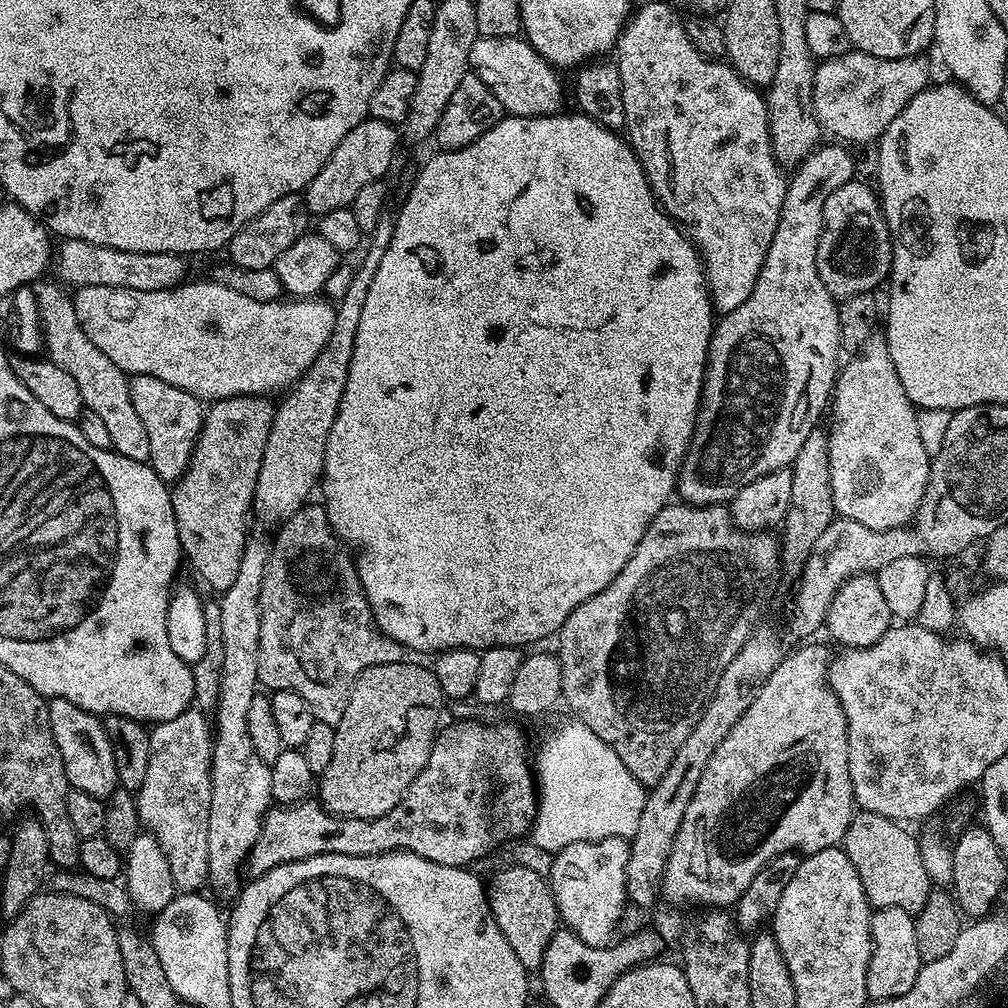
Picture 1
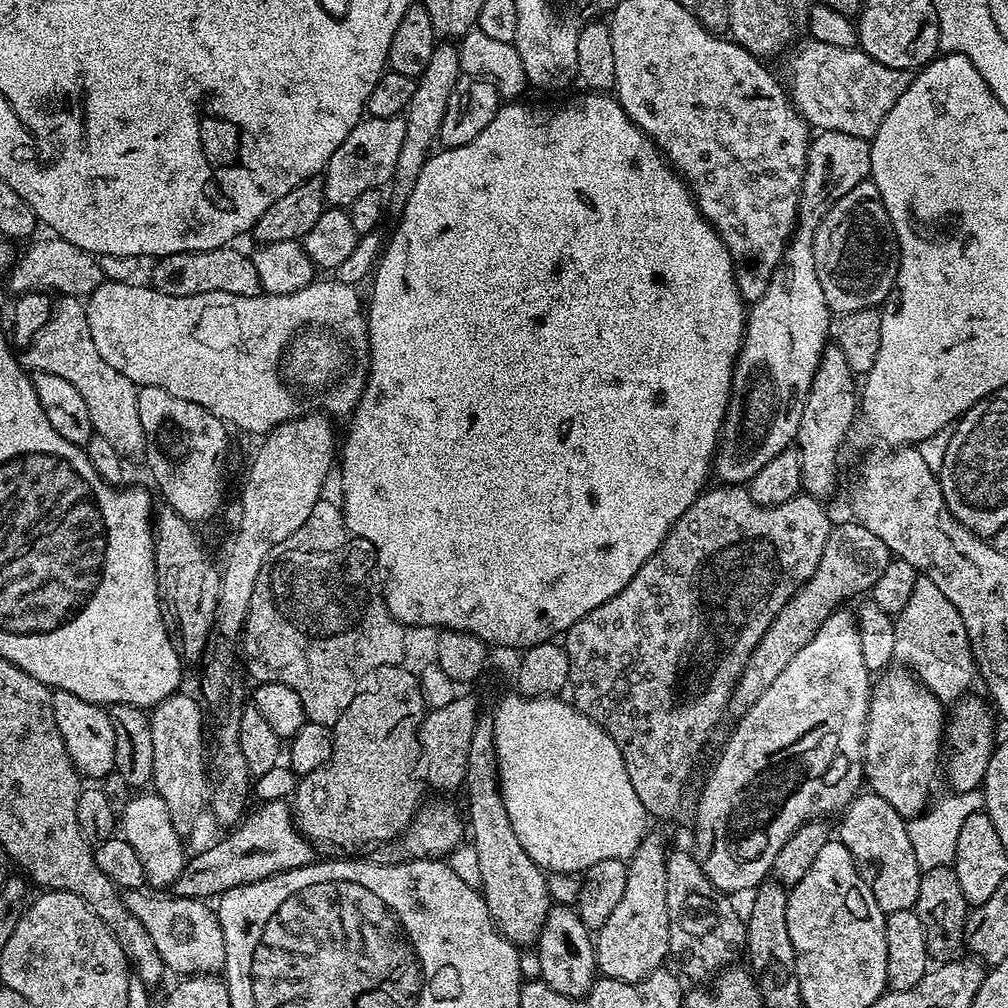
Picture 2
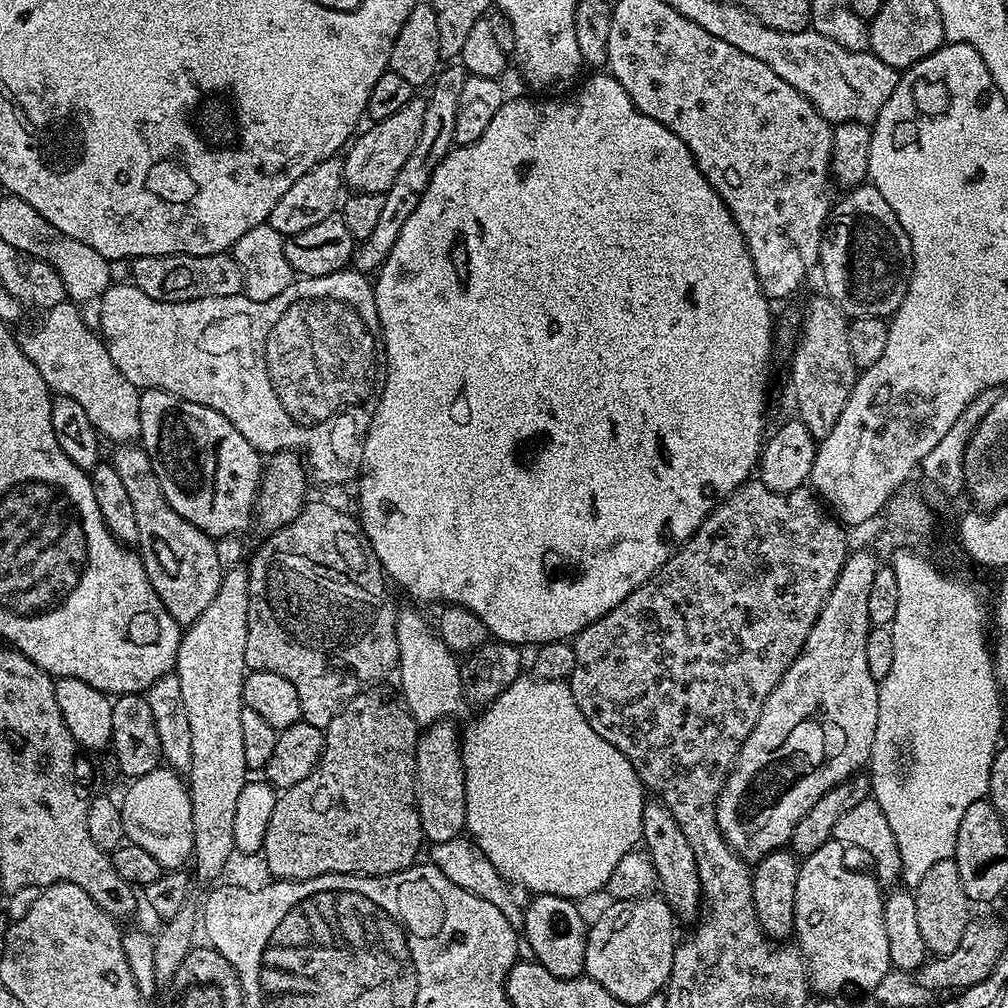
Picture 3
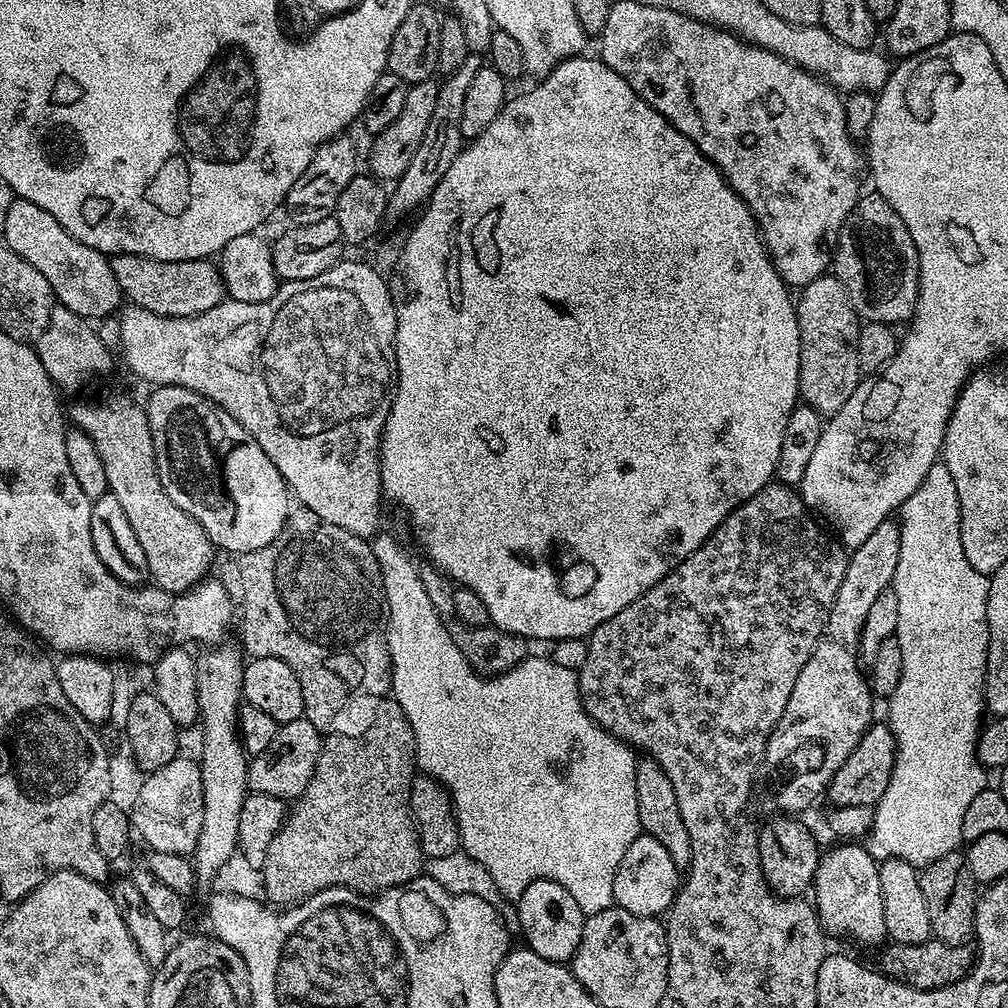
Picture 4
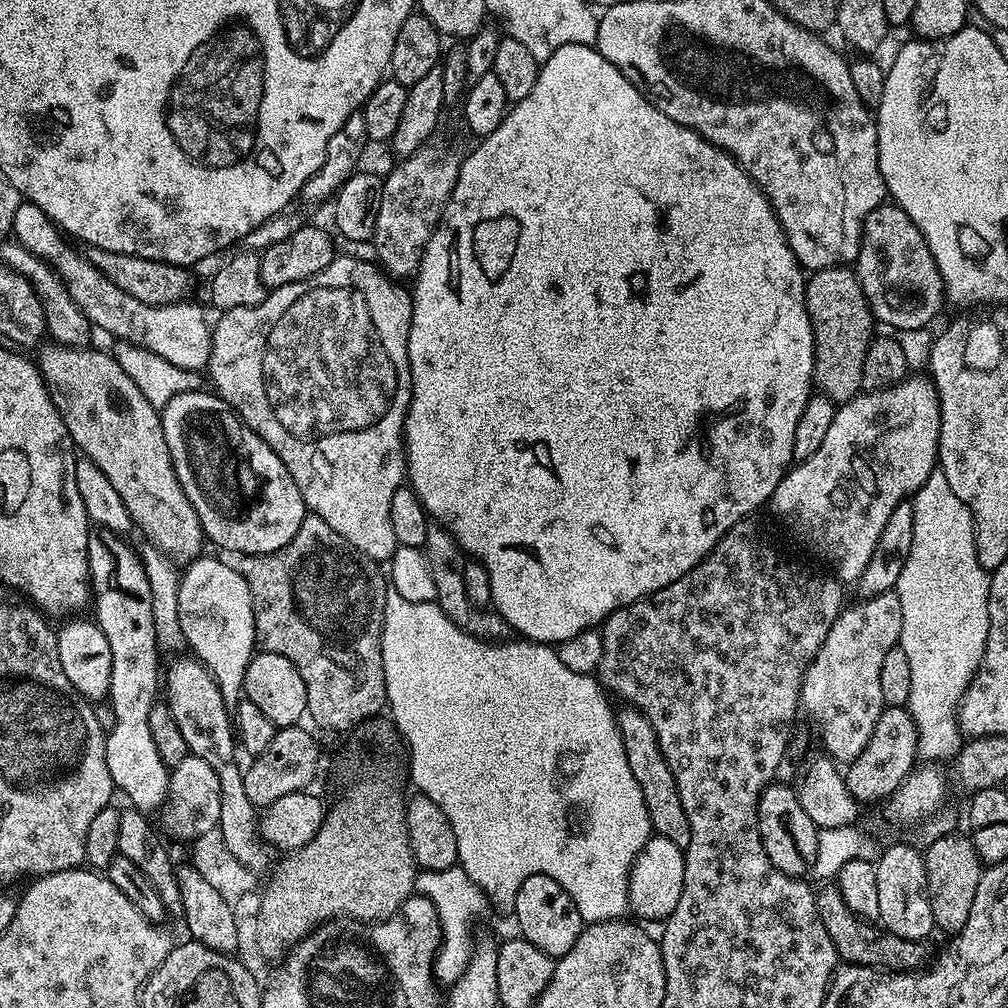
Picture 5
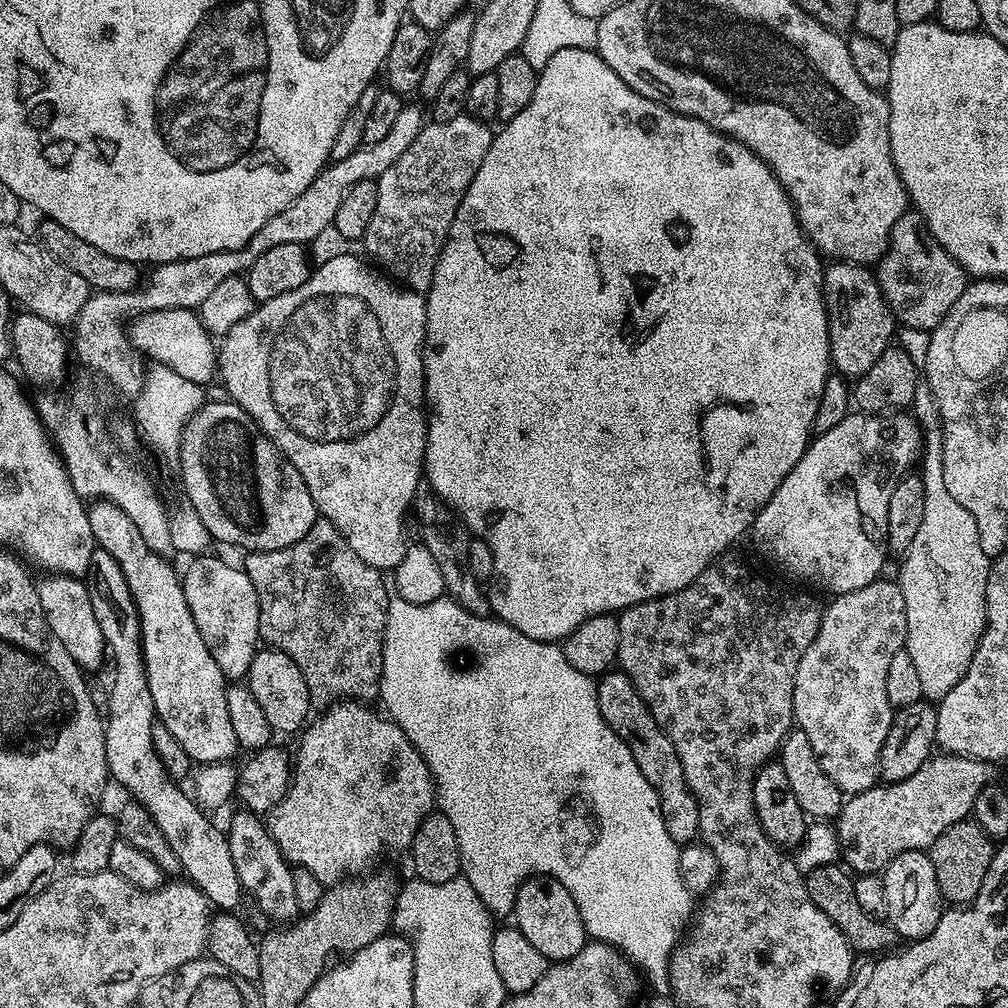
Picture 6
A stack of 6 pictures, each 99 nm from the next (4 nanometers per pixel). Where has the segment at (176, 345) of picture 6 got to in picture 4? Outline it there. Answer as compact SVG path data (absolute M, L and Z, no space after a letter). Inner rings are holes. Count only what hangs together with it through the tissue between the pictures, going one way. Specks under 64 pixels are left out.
M20 197L13 199L2 236L5 247L14 250L46 278L61 307L87 320L107 319L121 307L123 296L109 257L63 230L50 214L46 214L46 210L39 209L34 202Z

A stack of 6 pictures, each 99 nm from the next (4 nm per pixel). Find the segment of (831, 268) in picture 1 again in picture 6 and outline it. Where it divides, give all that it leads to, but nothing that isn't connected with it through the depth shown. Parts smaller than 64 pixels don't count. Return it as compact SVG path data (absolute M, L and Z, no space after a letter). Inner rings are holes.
M909 210L894 222L894 230L888 239L888 249L884 251L884 256L875 265L876 281L880 283L880 289L884 295L884 301L888 303L888 309L896 317L901 325L908 328L917 328L923 334L931 333L950 314L950 306L962 298L965 288L970 280L965 270L957 260L946 251L936 239L929 234L928 228L924 225L924 220L919 212Z

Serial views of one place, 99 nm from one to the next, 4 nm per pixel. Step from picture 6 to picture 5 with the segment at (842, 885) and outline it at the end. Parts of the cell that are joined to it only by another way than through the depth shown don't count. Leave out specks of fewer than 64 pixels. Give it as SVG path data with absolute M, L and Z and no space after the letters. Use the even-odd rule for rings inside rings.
M825 883L821 888L824 889L816 892L818 918L822 918L822 926L826 926L826 934L830 934L836 955L844 964L857 964L883 970L885 973L914 972L923 969L933 959L934 952L927 948L927 943L898 938L898 934L881 930L873 921L857 916L850 910L850 906L846 906L846 898L842 898L835 883Z

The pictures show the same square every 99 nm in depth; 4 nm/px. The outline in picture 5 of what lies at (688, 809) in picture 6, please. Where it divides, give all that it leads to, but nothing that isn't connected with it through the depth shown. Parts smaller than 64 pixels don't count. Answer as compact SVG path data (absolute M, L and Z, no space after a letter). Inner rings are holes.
M624 706L621 709L616 712L616 725L622 734L622 746L626 746L626 762L630 762L630 771L634 774L638 786L642 786L652 831L657 836L670 838L670 842L685 849L690 842L690 818L686 814L686 810L682 810L682 798L678 798L678 786L674 782L674 774L658 746L654 726L650 726L648 719L636 708Z

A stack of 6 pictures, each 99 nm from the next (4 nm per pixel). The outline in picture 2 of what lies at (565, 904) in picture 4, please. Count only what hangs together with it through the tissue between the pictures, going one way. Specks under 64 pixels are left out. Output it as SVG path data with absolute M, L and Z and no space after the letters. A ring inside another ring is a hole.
M557 903L546 914L546 926L540 939L534 945L536 960L540 963L539 979L550 985L558 994L584 996L598 979L596 966L596 945L590 935L590 929L584 925L575 907Z

